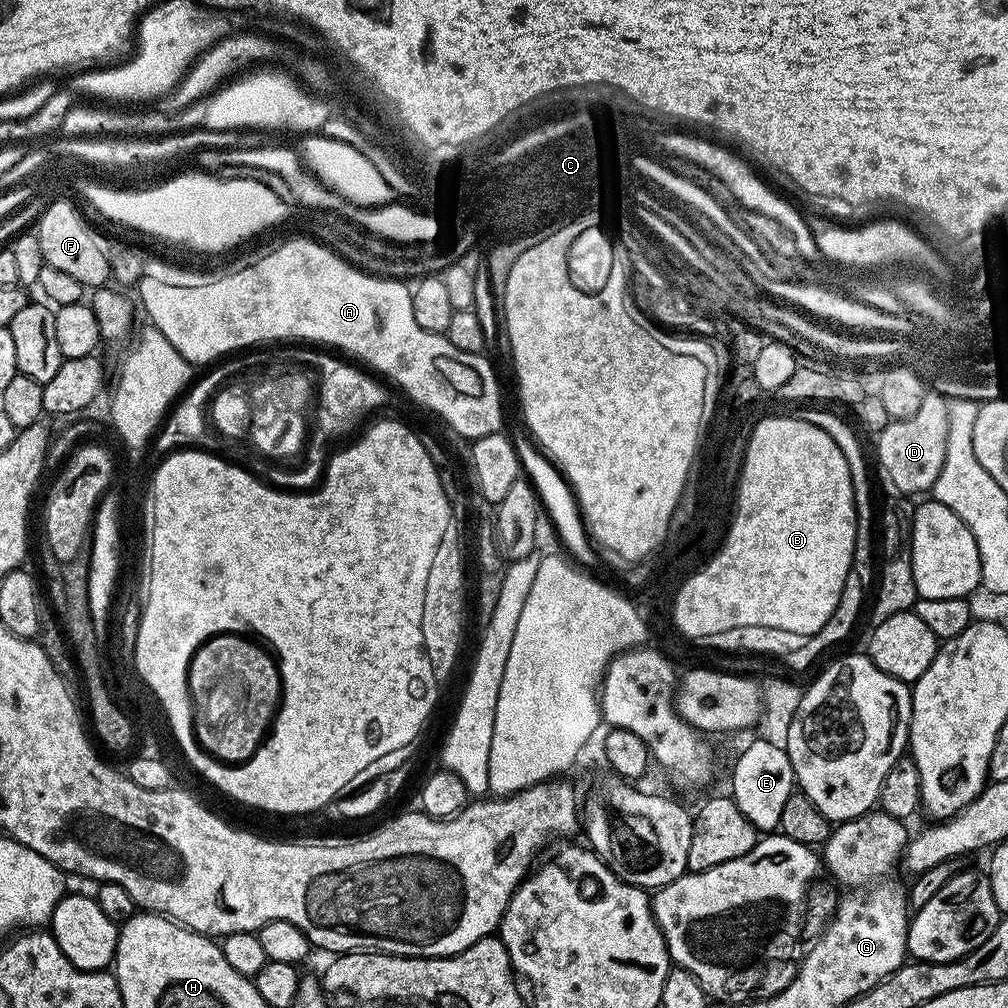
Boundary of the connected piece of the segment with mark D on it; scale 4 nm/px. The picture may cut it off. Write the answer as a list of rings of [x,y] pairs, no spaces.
[[[932,390],[925,391],[922,406],[910,418],[889,420],[884,430],[875,437],[876,456],[888,475],[888,480],[905,497],[915,497],[915,492],[931,493],[942,462],[946,462],[946,434],[950,434],[949,397],[939,396]]]

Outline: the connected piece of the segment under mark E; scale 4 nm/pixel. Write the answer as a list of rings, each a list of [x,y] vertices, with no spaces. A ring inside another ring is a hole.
[[[759,738],[753,739],[753,744],[744,748],[744,753],[736,760],[732,768],[732,801],[746,814],[746,818],[757,833],[772,834],[780,827],[782,810],[786,807],[786,798],[790,798],[794,791],[794,777],[788,753],[769,742]]]

